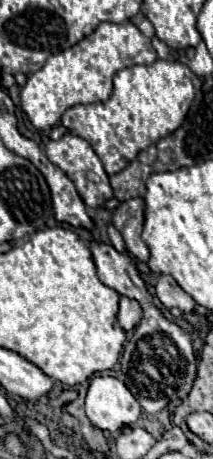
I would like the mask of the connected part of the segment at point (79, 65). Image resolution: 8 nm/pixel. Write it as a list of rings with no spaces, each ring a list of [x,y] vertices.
[[[102,22],[90,36],[80,40],[76,46],[50,56],[42,70],[28,76],[28,82],[20,90],[20,108],[28,116],[28,120],[32,122],[32,126],[36,130],[44,130],[44,132],[52,130],[60,122],[60,116],[64,114],[66,108],[76,106],[76,104],[106,102],[112,94],[112,78],[118,70],[134,66],[134,64],[146,64],[148,66],[148,64],[154,64],[154,62],[156,62],[156,50],[152,48],[150,38],[146,38],[134,24],[130,24],[130,22],[128,24]]]

